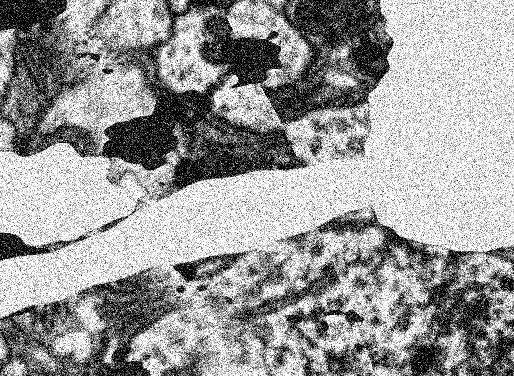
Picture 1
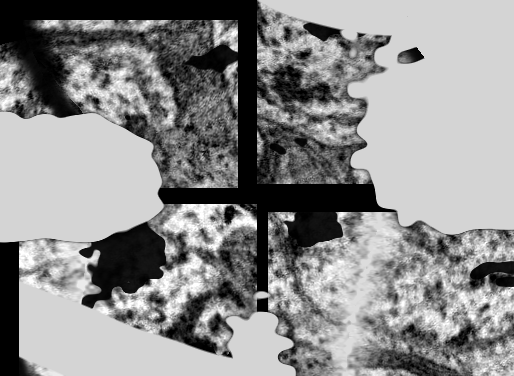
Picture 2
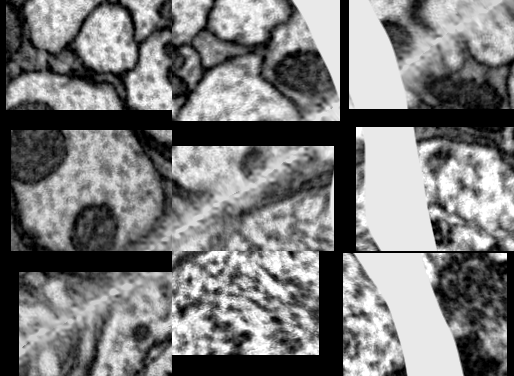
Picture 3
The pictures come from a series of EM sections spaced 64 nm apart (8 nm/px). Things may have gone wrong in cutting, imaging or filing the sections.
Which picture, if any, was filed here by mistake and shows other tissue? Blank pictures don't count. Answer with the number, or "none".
2

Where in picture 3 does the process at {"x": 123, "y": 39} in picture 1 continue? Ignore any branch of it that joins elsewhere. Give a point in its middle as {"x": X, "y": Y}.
{"x": 107, "y": 43}

